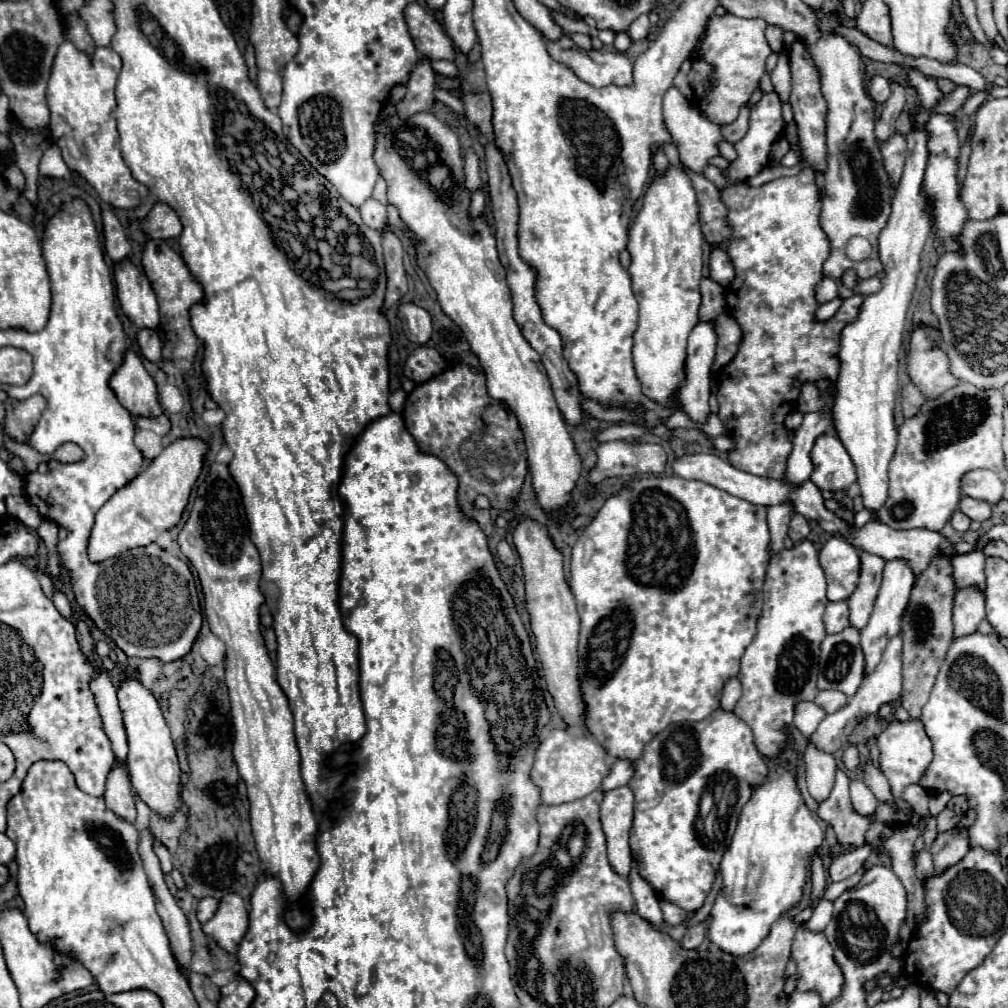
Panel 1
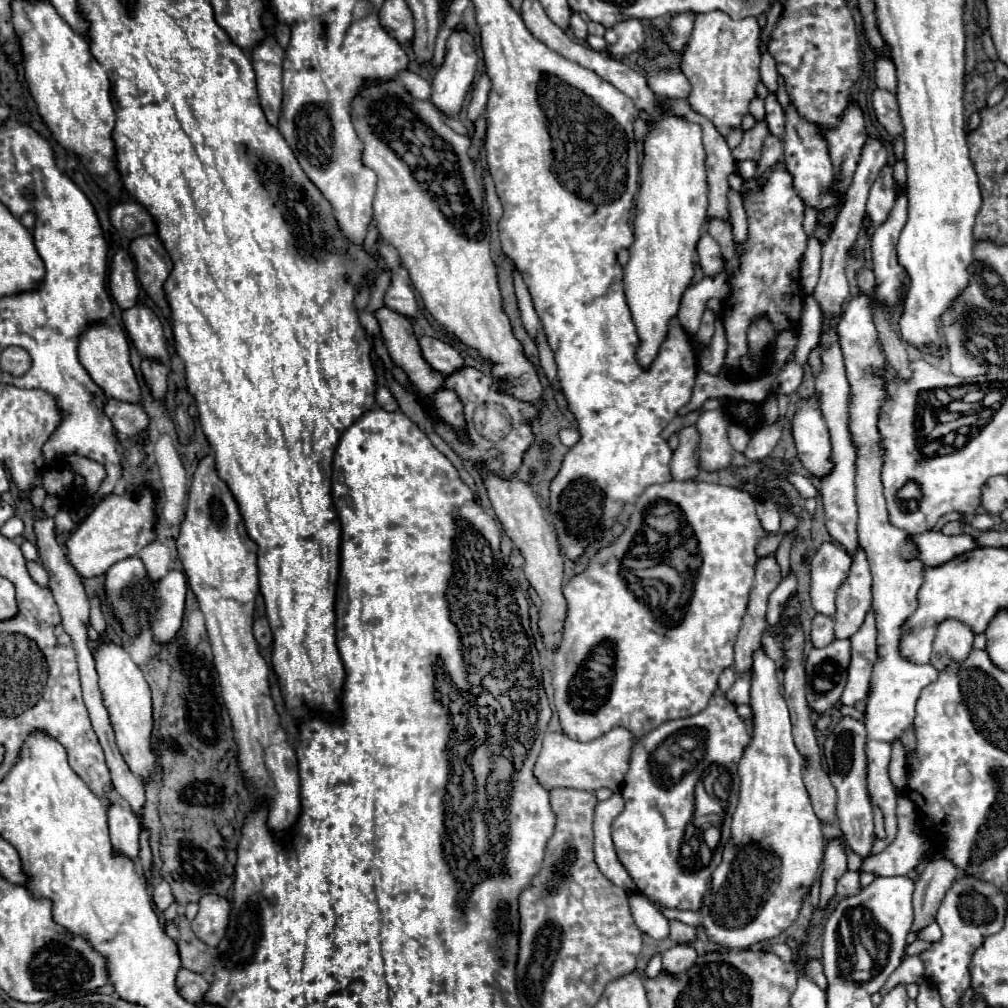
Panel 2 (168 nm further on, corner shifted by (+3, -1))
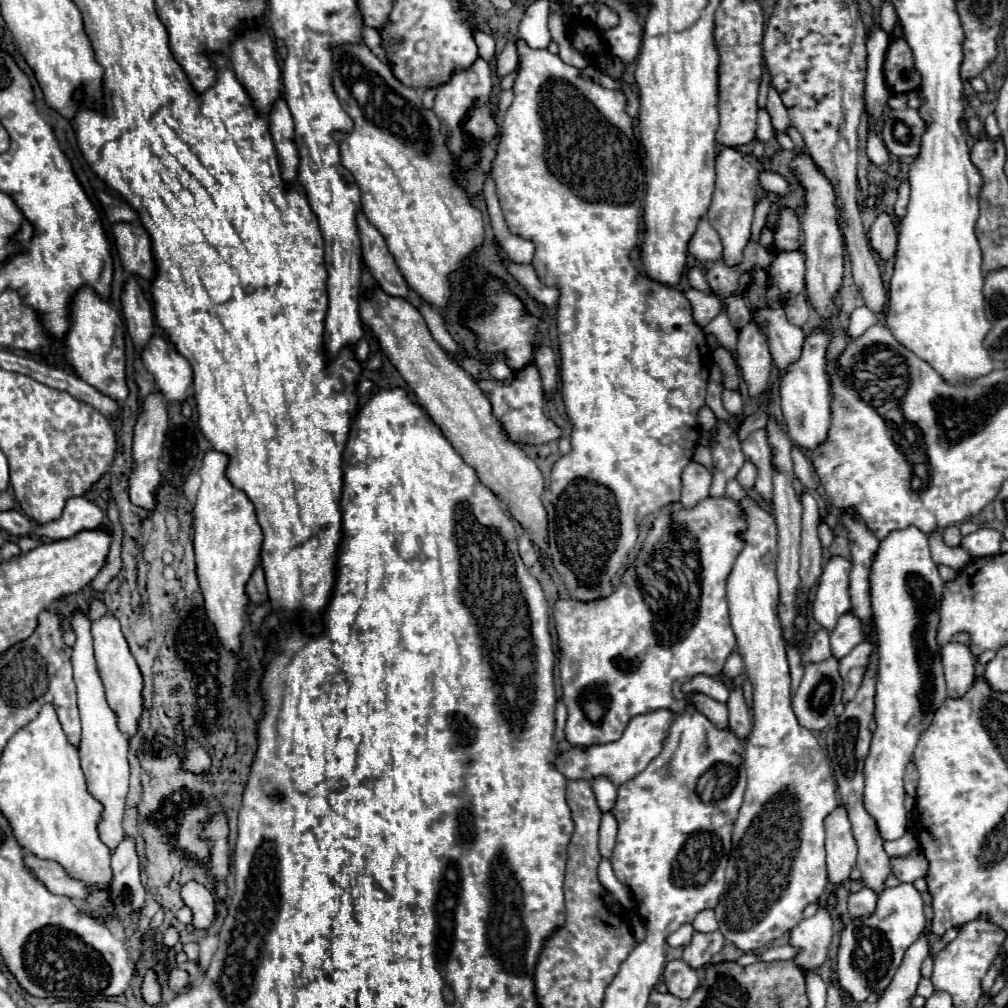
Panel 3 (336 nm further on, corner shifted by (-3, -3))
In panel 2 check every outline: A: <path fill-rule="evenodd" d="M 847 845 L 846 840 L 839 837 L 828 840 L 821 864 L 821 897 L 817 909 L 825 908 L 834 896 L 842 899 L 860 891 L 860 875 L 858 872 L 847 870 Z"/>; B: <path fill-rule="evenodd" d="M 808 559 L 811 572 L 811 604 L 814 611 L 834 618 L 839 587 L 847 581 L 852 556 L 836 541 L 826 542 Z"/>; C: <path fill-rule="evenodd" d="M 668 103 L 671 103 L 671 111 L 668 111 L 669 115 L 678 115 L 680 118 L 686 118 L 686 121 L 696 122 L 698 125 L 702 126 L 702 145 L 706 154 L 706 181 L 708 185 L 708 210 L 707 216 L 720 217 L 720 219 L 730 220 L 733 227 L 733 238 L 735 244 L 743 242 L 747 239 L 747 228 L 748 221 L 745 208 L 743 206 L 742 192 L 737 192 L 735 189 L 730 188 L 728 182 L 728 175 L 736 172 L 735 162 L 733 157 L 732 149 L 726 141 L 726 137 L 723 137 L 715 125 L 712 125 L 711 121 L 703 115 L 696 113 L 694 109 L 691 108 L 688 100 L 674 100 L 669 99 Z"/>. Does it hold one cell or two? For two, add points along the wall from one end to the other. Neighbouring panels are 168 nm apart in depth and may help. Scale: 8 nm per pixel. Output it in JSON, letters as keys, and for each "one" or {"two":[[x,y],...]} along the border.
{"A":{"two":[[847,870],[835,883],[836,895]]},"B":"one","C":{"two":[[730,188],[728,190],[730,219]]}}

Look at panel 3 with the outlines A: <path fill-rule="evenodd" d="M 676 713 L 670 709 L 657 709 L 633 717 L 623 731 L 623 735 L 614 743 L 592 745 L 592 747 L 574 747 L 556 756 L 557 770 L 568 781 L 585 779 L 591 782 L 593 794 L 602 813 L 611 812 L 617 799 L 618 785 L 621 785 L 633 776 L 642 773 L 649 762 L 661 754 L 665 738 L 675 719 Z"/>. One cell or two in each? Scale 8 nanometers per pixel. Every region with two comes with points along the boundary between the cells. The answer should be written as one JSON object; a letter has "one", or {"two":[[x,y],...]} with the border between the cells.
{"A":{"two":[[590,781],[596,776],[603,775],[617,786]]}}

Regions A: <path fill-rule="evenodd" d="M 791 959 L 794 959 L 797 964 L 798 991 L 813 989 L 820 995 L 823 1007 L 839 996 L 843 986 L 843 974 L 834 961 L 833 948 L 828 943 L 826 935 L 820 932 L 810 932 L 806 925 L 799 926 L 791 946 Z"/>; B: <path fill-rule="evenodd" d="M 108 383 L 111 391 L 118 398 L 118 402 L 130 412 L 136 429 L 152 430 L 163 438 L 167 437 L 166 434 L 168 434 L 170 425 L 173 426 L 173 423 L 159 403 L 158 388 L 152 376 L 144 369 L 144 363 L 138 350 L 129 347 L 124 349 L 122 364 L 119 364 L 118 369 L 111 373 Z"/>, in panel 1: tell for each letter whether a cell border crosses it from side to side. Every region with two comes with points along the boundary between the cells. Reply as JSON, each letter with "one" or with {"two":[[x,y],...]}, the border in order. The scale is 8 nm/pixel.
{"A":"one","B":{"two":[[164,412],[155,416],[135,415],[133,417]]}}

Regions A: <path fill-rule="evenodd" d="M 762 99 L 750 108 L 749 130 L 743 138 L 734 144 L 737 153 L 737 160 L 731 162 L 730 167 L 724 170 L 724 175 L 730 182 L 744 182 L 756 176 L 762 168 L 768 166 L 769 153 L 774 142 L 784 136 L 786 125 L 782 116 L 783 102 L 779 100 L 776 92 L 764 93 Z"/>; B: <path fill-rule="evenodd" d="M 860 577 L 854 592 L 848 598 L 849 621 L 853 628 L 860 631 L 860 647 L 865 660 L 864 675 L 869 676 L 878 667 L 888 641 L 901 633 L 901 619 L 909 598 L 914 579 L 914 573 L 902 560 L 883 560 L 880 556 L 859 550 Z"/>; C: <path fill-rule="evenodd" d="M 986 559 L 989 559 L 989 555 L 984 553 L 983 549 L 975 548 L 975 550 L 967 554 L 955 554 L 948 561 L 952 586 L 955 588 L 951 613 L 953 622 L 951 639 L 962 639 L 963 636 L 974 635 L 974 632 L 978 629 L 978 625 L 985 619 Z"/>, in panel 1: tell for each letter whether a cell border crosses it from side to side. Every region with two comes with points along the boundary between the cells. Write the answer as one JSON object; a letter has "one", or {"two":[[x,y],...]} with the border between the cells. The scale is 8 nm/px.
{"A":"one","B":{"two":[[887,561],[883,565],[881,582],[873,600],[873,607],[867,622],[860,630]]},"C":{"two":[[955,591],[976,589],[983,594]]}}

